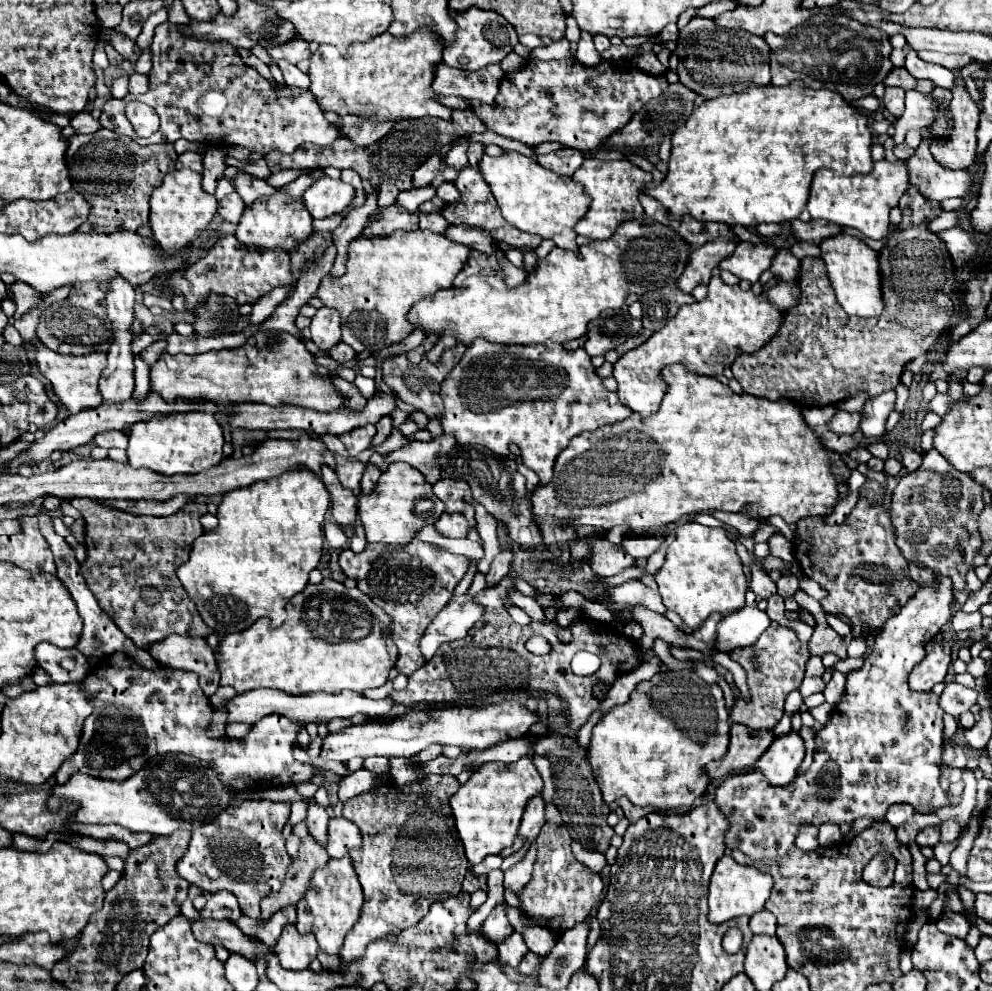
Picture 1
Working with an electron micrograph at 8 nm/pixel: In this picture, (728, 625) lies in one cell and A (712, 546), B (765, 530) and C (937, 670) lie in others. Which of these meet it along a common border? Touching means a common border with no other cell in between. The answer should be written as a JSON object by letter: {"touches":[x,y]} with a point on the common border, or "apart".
{"A":{"touches":[734,610]},"B":"apart","C":"apart"}

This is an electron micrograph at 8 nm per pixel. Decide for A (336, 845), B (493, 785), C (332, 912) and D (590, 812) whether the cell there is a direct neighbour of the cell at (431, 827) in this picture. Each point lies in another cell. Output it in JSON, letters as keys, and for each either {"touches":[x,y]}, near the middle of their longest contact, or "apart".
{"A":{"touches":[360,832]},"B":{"touches":[455,827]},"C":{"touches":[363,903]},"D":{"touches":[419,781]}}

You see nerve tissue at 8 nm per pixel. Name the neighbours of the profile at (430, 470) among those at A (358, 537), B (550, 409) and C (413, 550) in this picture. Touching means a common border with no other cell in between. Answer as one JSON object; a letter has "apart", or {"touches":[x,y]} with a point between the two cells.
{"A":"apart","B":{"touches":[451,436]},"C":"apart"}

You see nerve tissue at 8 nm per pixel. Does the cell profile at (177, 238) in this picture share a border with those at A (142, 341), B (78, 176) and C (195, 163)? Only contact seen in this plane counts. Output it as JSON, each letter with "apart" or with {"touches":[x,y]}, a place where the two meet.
{"A":"apart","B":{"touches":[152,192]},"C":{"touches":[189,169]}}

